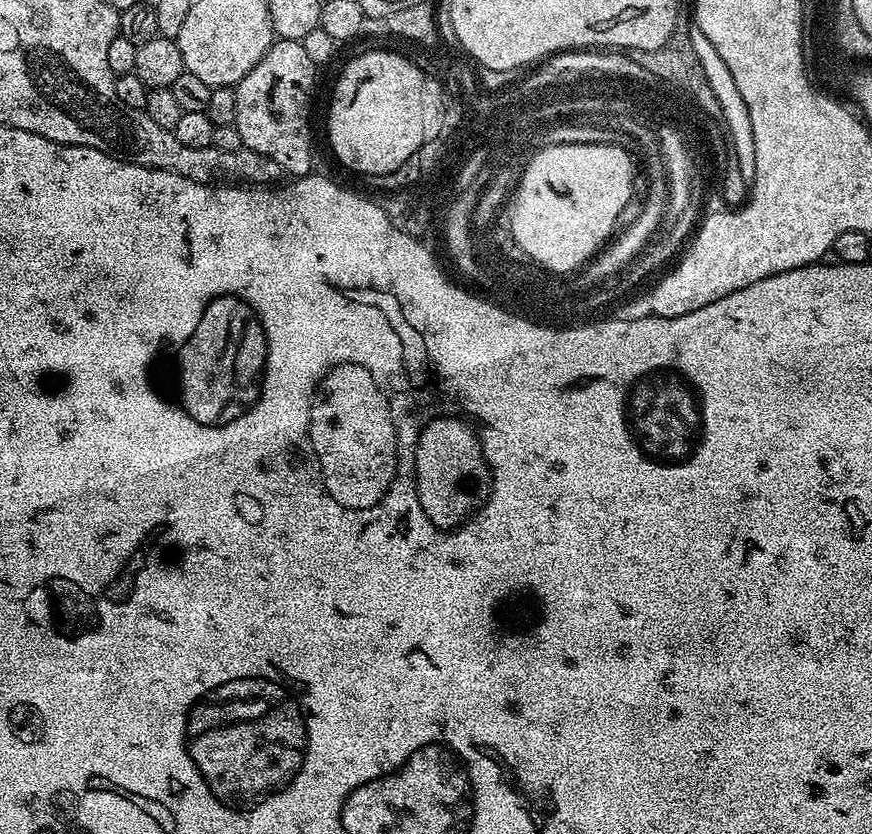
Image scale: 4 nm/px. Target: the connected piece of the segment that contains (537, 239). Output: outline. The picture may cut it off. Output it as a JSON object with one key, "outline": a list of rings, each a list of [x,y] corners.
{"outline":[[[581,144],[556,145],[550,146],[541,152],[534,154],[534,163],[526,170],[524,186],[520,191],[520,201],[516,204],[514,215],[516,216],[516,225],[518,226],[518,239],[524,243],[529,252],[532,252],[537,259],[544,260],[544,264],[551,263],[552,268],[570,268],[575,261],[591,261],[591,256],[599,250],[604,244],[604,239],[611,235],[612,220],[616,218],[616,212],[619,212],[620,204],[628,197],[628,162],[624,160],[623,153],[615,152],[609,148],[583,148]]]}

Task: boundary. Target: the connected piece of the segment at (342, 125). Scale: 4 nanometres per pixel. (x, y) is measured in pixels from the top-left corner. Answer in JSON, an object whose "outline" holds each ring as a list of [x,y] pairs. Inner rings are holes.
{"outline":[[[381,51],[364,52],[341,70],[328,108],[328,140],[333,154],[345,169],[366,175],[396,170],[426,139],[424,72],[399,51]]]}

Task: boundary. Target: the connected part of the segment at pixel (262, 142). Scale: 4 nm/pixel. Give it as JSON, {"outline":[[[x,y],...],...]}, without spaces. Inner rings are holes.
{"outline":[[[277,39],[266,50],[264,57],[250,70],[250,74],[242,77],[235,85],[238,98],[238,114],[236,129],[242,138],[244,147],[251,152],[266,154],[266,158],[274,158],[278,166],[289,177],[307,176],[312,168],[312,128],[308,125],[308,91],[316,84],[317,65],[310,62],[306,50],[302,50],[299,40]]]}

